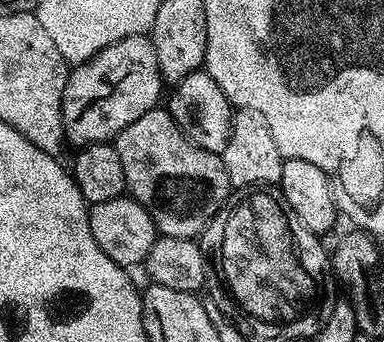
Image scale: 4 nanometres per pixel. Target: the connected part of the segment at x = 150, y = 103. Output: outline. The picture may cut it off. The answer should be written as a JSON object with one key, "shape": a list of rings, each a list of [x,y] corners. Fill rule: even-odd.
{"shape":[[[150,35],[121,38],[113,46],[105,46],[84,64],[70,69],[63,94],[63,135],[66,143],[81,149],[86,144],[114,141],[129,122],[137,122],[141,114],[160,103],[165,81],[157,66],[157,50]]]}

